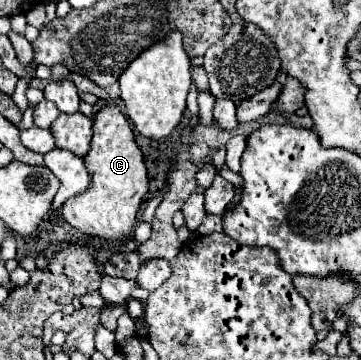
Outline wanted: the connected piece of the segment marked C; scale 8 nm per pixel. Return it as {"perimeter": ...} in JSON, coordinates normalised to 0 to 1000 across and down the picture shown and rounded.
{"perimeter":[[[327,294],[277,300],[255,339],[255,361],[255,406],[233,433],[238,472],[249,483],[249,517],[238,533],[188,550],[172,567],[172,600],[227,650],[255,650],[288,667],[349,667],[355,650],[371,650],[382,572],[410,533],[399,439],[371,389],[360,339],[343,328]]]}

